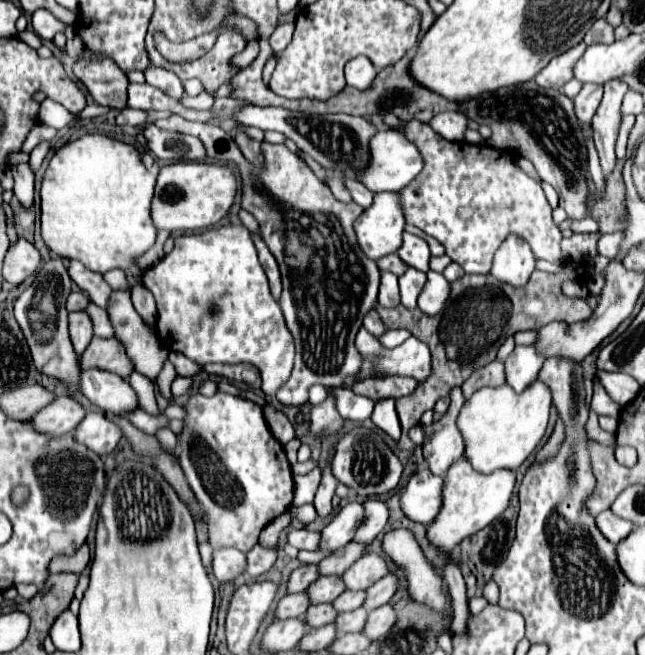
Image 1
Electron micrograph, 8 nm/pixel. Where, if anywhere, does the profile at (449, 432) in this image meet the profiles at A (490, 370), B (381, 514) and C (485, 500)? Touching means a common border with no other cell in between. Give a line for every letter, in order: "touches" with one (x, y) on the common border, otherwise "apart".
A: touches (462, 393)
B: apart
C: touches (450, 466)

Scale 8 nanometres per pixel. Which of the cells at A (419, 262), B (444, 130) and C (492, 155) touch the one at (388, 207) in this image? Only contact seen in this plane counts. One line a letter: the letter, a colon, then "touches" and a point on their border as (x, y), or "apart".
A: touches (401, 242)
B: apart
C: touches (402, 207)

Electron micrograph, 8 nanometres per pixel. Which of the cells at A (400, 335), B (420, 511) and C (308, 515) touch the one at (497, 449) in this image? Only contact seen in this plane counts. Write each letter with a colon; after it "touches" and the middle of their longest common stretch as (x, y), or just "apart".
A: apart
B: apart
C: apart

